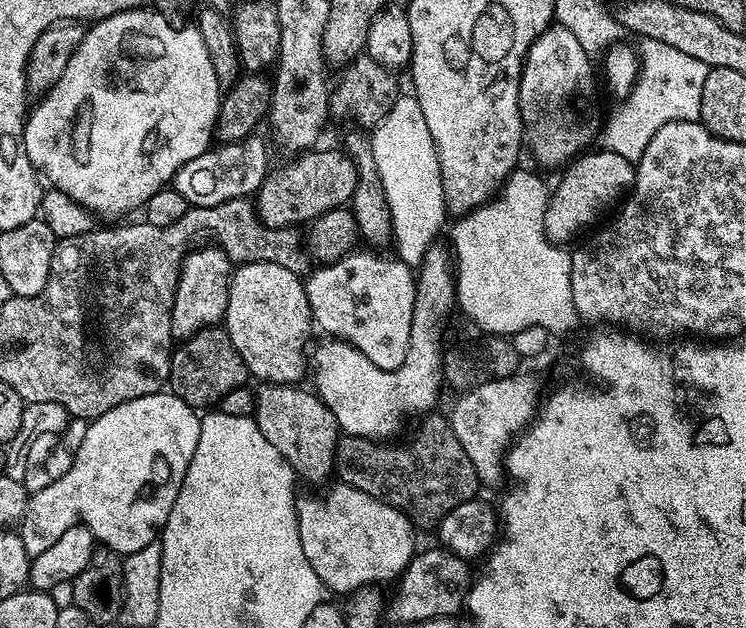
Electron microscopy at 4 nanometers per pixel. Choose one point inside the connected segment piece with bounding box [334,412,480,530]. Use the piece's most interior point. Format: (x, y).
(425, 478)

